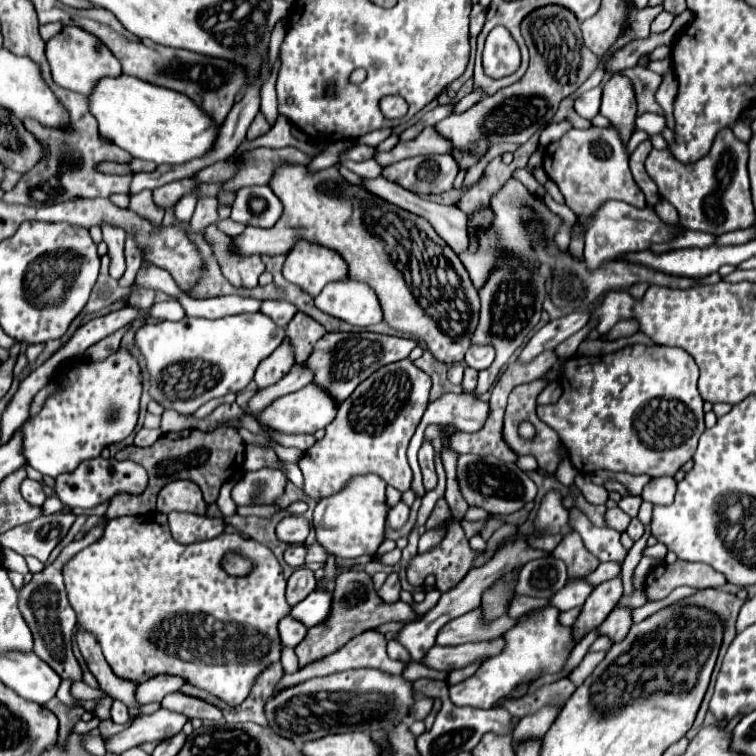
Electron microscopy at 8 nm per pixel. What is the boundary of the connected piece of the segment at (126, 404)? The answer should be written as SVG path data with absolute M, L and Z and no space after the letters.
M119 347L101 361L65 361L53 375L53 383L59 389L49 395L41 411L29 417L21 427L21 455L25 457L25 463L41 475L57 477L69 473L79 463L97 457L105 447L119 443L133 433L139 417L143 377L137 359L127 349Z

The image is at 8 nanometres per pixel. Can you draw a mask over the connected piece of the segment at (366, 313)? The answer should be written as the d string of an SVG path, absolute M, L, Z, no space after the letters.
M351 279L325 285L325 289L315 297L315 305L323 313L357 327L383 321L383 311L375 291L369 289L367 283Z

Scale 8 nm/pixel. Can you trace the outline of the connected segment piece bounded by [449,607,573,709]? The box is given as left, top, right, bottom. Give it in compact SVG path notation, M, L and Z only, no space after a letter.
M545 607L545 609L533 611L521 623L517 623L511 631L505 633L507 647L503 649L503 653L485 661L469 679L457 685L451 685L449 699L455 705L471 705L471 707L489 709L493 707L495 701L509 695L509 691L513 691L513 687L517 687L519 683L533 681L545 673L561 671L573 649L573 637L571 637L571 627L561 627L557 623L557 615L559 615L557 609Z

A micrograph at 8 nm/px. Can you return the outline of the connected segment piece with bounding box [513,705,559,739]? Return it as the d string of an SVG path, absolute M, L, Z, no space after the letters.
M545 705L537 713L525 715L519 721L517 729L513 731L513 739L527 739L527 737L541 737L541 735L545 735L547 729L551 727L551 723L555 721L557 713L559 713L559 707Z

